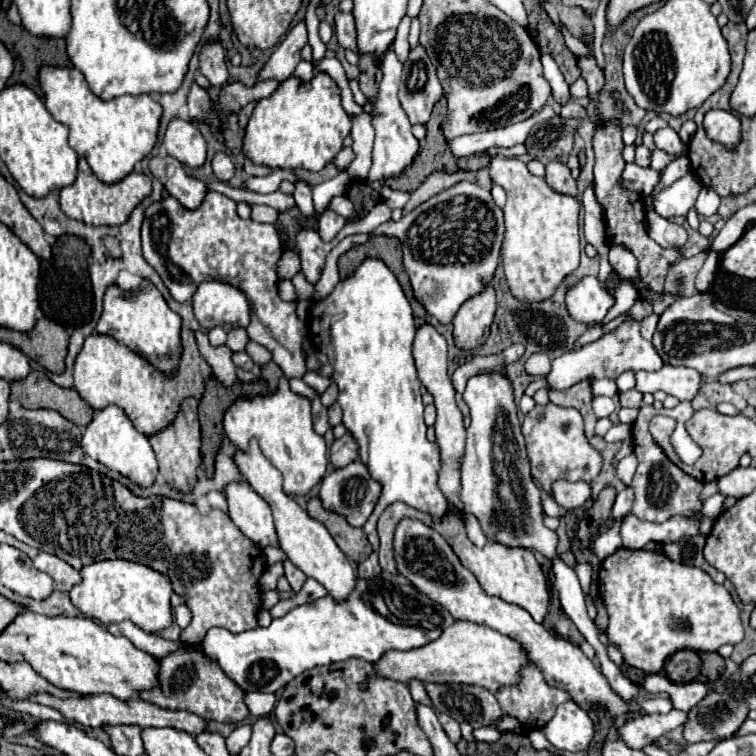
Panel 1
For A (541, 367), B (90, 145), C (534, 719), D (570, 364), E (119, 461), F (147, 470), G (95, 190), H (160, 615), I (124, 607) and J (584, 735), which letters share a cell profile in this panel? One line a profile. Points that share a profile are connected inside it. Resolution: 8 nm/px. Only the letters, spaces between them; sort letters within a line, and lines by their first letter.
A
B
C
D
E F
G
H I
J

